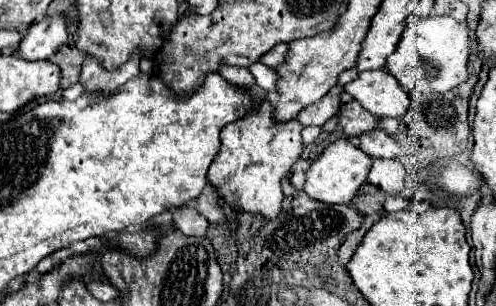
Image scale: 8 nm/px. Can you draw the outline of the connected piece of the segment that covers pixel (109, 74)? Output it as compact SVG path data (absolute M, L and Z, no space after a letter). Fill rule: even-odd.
M133 54L123 66L119 66L117 70L105 70L101 66L101 62L93 56L87 56L83 62L83 70L81 70L81 84L85 86L85 90L89 92L101 92L101 94L109 94L115 88L123 86L129 78L133 78L135 74L139 74L139 54Z

